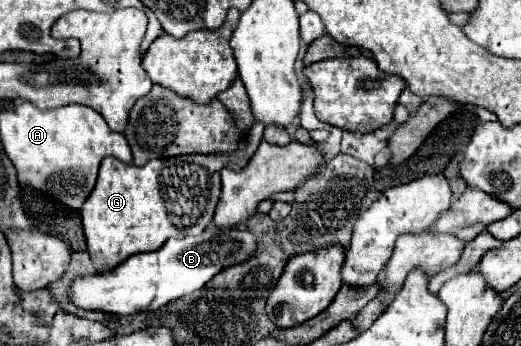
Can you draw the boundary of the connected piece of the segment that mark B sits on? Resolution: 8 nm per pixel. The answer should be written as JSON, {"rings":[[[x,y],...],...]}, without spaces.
{"rings":[[[209,226],[199,236],[169,238],[161,250],[133,254],[119,266],[93,276],[79,276],[67,290],[69,300],[83,310],[101,310],[113,314],[135,314],[159,310],[175,298],[201,290],[213,274],[225,266],[245,262],[255,252],[255,236],[247,230],[223,230]]]}

